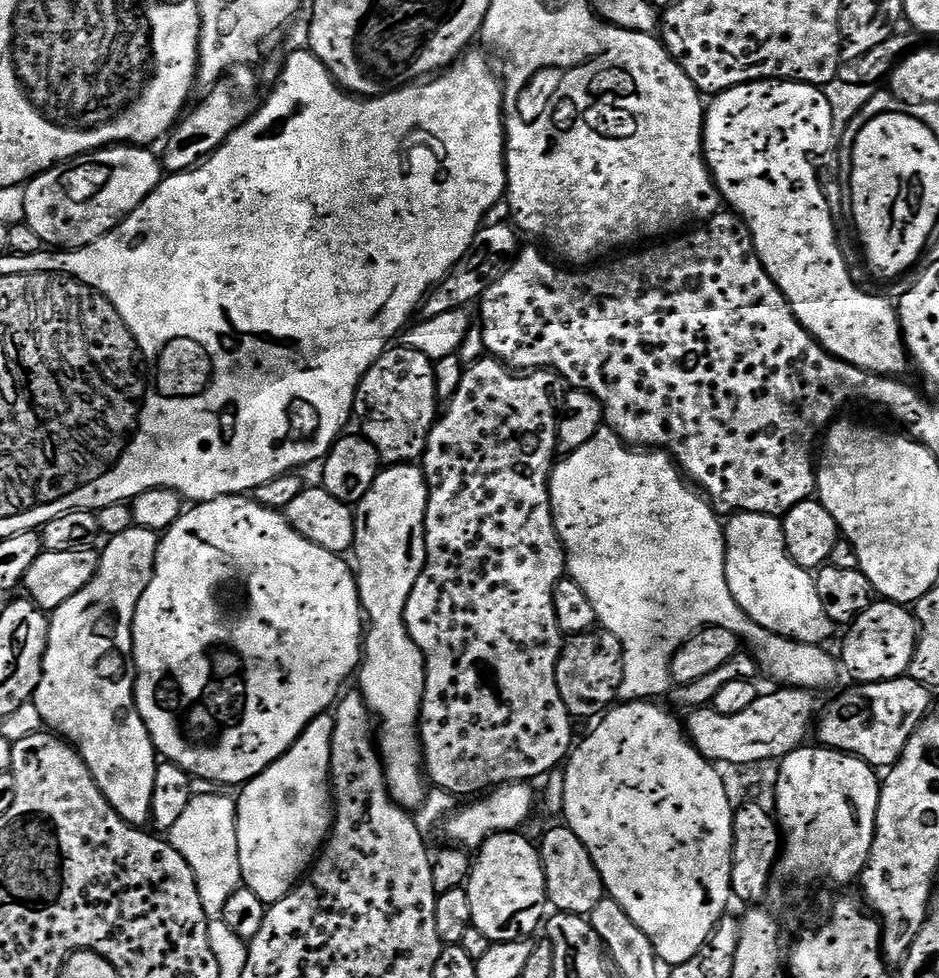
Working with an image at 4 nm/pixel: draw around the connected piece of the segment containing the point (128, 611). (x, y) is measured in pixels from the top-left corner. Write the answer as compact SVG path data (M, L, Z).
M129 526L125 532L118 533L105 548L102 548L100 552L100 565L96 571L95 578L85 588L78 590L78 594L66 598L66 602L62 602L62 606L58 606L51 613L48 622L48 645L44 655L44 669L42 670L42 678L38 682L38 690L34 697L35 706L41 714L43 723L55 735L67 740L79 752L80 757L84 760L84 765L90 770L94 782L100 787L102 794L110 802L110 806L114 806L116 813L127 824L135 824L137 826L147 825L152 819L154 774L156 773L156 765L158 763L158 753L156 747L152 745L152 739L146 730L146 722L142 722L142 714L138 714L138 706L136 705L136 665L132 662L132 623L134 622L134 614L138 610L138 602L142 598L142 594L146 594L146 586L150 586L152 581L152 575L156 569L156 555L158 554L159 545L160 536L157 533L147 532L144 528Z

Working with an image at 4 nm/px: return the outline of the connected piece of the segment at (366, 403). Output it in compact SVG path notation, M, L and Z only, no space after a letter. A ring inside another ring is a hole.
M392 346L380 355L378 362L374 362L374 366L370 366L370 370L362 378L356 391L354 409L358 420L360 416L359 431L375 446L385 465L411 464L419 461L427 450L428 435L432 432L432 425L438 419L436 368L437 365L426 354L403 346Z

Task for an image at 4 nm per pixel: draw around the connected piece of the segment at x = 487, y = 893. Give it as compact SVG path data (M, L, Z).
M519 831L499 832L489 838L475 853L471 861L471 872L466 881L472 926L482 930L482 934L486 934L488 941L494 944L535 937L537 935L535 932L539 928L541 931L546 920L546 913L550 908L539 847L533 841L531 844L526 837L520 835L524 834Z

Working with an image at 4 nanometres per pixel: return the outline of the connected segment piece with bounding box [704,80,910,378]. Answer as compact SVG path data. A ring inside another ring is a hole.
M759 80L753 84L743 84L734 86L725 92L715 93L711 97L706 108L704 118L704 159L708 161L708 168L712 172L712 181L716 184L720 192L720 199L731 211L735 212L744 225L750 230L754 250L774 286L786 298L794 318L802 327L811 334L836 360L846 362L850 366L858 366L863 372L873 372L875 376L887 376L889 378L900 378L904 371L910 368L910 357L908 349L904 346L904 334L900 330L900 314L895 303L892 304L884 296L871 296L868 292L863 292L858 285L852 281L852 276L848 273L848 264L844 261L844 252L840 249L840 244L836 241L836 224L832 221L832 208L828 205L828 196L824 193L824 188L820 185L820 180L816 177L816 164L812 159L815 156L824 156L828 151L833 151L834 141L838 136L838 124L832 117L832 104L828 101L828 96L823 87L814 84L801 84L799 80Z

